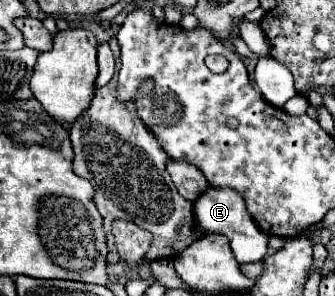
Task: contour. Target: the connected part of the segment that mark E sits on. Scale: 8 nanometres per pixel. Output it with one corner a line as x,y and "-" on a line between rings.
212,187
208,189
208,193
204,193
200,199
194,201
194,209
196,209
196,221
200,227
204,227
204,231
220,233
228,237
230,249
238,263
254,263
254,261
264,259
266,249
268,249
268,235
262,233
258,225
252,221
250,213
244,207
244,199
236,191

